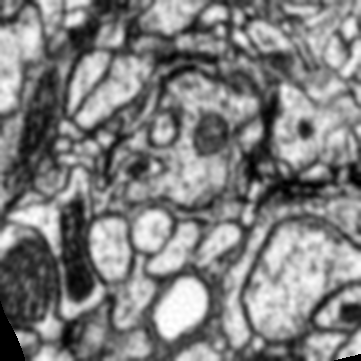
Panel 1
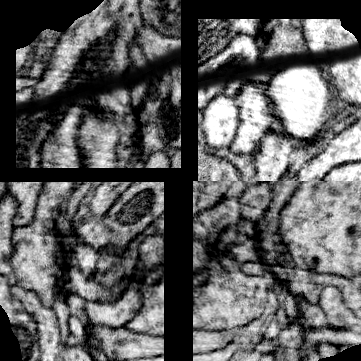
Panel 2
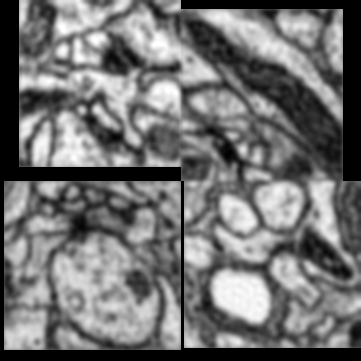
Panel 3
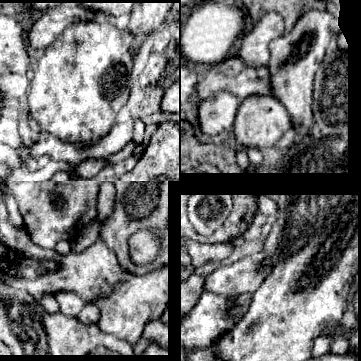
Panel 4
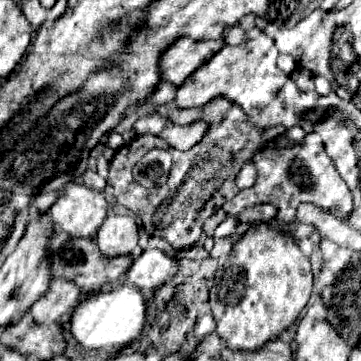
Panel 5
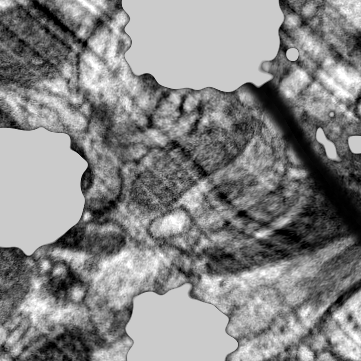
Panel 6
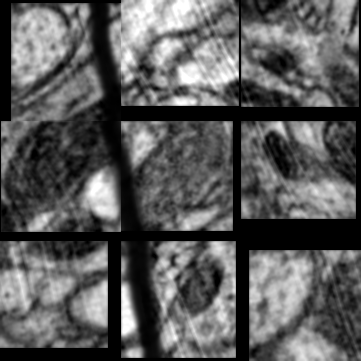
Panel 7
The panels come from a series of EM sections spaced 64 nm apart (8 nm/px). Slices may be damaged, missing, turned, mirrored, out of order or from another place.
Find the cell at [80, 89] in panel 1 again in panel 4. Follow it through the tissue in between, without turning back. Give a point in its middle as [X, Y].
[211, 317]

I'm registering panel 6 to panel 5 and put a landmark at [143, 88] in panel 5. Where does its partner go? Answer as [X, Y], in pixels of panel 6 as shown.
[214, 270]

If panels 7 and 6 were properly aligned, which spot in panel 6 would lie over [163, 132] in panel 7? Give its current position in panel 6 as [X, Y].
[177, 206]

